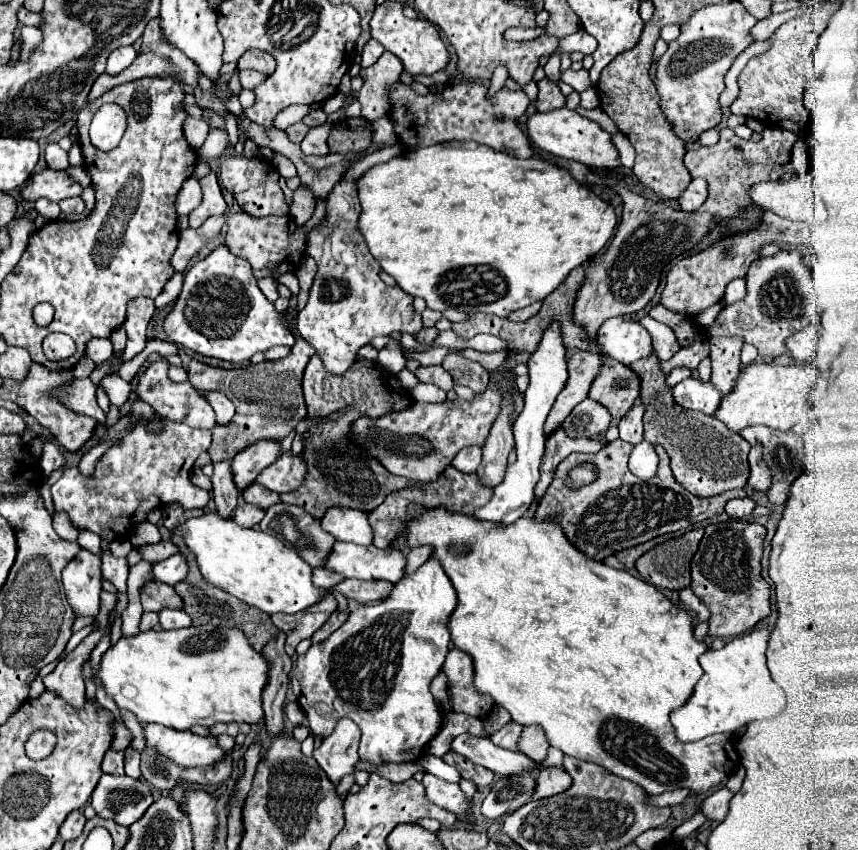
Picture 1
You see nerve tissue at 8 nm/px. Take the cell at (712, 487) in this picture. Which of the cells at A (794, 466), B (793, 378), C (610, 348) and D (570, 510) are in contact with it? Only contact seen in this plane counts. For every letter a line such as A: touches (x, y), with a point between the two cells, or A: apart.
A: touches (745, 439)
B: touches (724, 424)
C: touches (640, 358)
D: touches (686, 488)

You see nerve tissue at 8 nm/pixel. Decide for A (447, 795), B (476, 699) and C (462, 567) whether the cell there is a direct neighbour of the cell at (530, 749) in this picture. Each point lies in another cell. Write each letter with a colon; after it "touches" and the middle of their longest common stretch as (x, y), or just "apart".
A: apart
B: apart
C: touches (543, 730)

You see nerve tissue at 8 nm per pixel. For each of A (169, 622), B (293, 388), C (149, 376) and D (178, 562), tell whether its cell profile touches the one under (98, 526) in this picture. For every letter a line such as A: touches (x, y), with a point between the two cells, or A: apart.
A: apart
B: touches (211, 439)
C: touches (185, 424)
D: apart

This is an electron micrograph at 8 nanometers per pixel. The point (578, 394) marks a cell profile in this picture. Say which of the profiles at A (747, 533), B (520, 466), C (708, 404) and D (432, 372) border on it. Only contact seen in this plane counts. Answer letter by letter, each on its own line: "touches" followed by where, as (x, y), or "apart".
A: apart
B: touches (557, 395)
C: apart
D: apart

